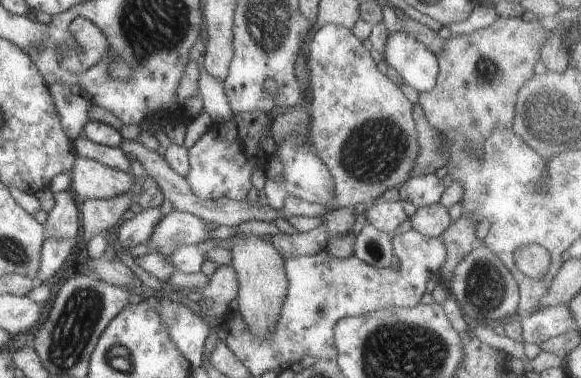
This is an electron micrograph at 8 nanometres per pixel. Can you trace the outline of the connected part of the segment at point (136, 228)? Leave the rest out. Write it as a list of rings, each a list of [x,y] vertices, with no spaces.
[[[160,208],[143,209],[131,218],[122,223],[117,237],[124,250],[129,250],[130,246],[147,243],[152,236],[154,228],[162,220]]]

